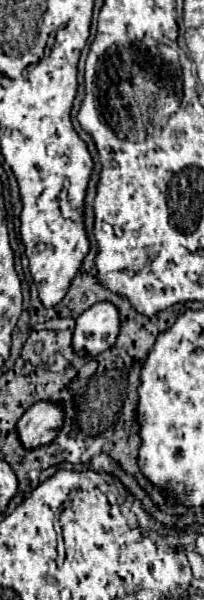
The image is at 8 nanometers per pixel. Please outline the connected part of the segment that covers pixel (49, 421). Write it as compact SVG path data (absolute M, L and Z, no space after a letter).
M47 401L35 403L31 409L23 413L17 421L17 435L25 449L37 449L55 439L63 423L63 413L55 409L55 405L47 405Z

